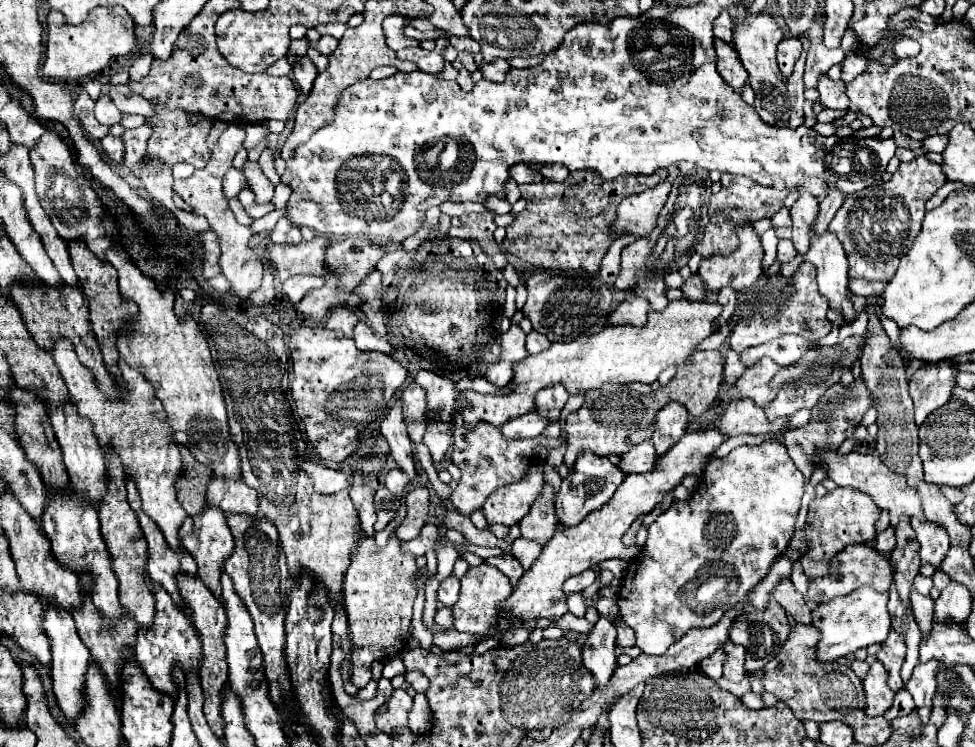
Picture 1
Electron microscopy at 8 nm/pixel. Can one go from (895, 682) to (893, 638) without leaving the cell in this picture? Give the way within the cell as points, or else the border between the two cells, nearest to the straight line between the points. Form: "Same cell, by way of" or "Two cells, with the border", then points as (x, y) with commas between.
Same cell, by way of (892, 660)

